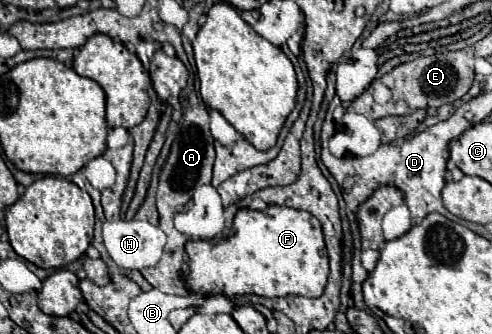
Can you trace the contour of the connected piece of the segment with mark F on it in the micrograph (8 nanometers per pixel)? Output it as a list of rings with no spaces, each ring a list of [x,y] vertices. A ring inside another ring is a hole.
[[[267,206],[263,212],[241,208],[235,214],[231,236],[219,240],[189,240],[185,244],[185,252],[189,256],[189,272],[181,274],[183,284],[191,294],[201,296],[257,294],[265,298],[279,298],[299,294],[307,298],[317,298],[323,294],[329,276],[329,258],[319,220],[305,210],[295,210],[287,206]]]

